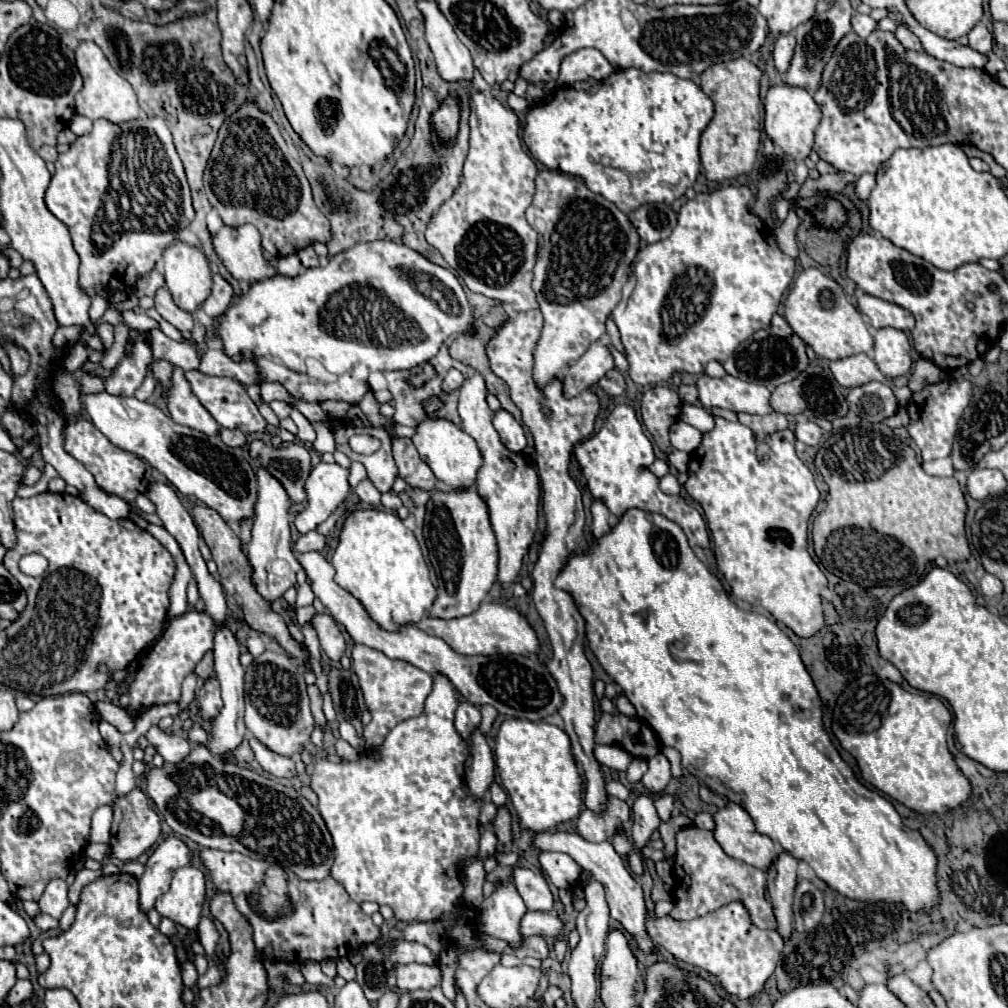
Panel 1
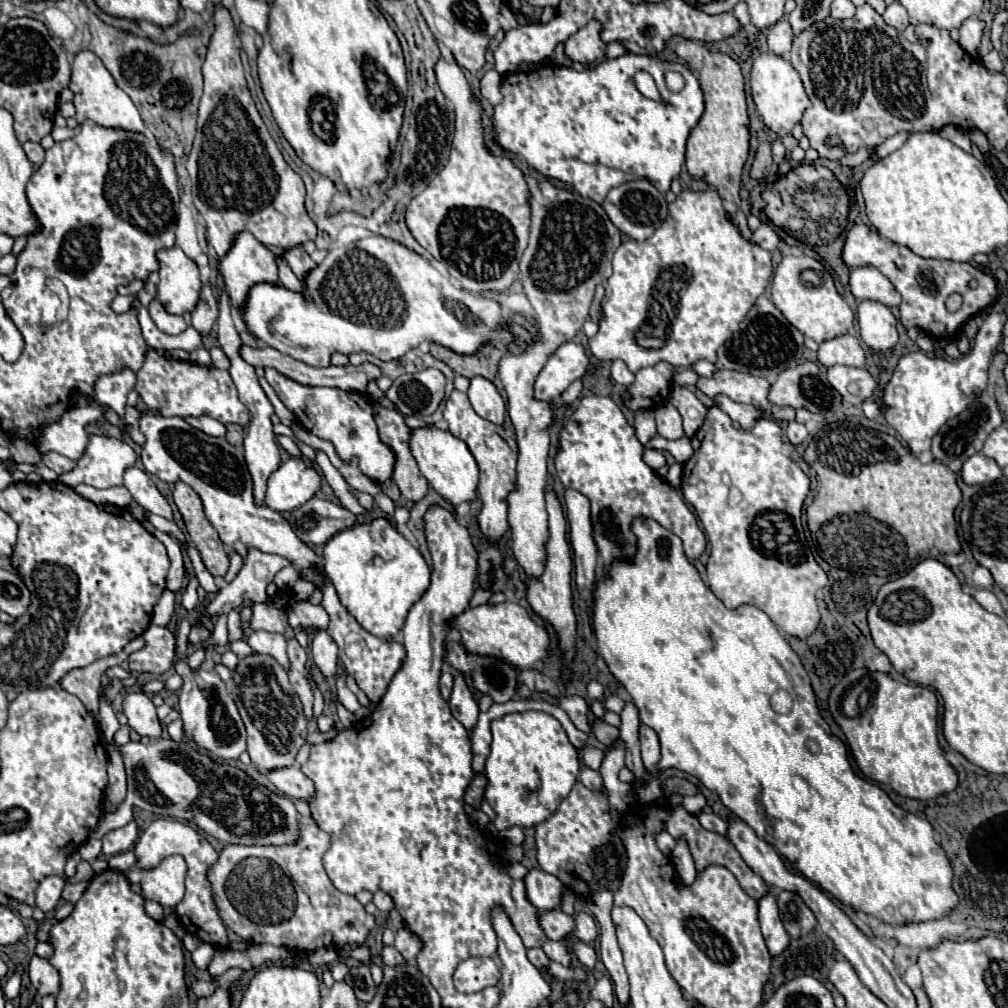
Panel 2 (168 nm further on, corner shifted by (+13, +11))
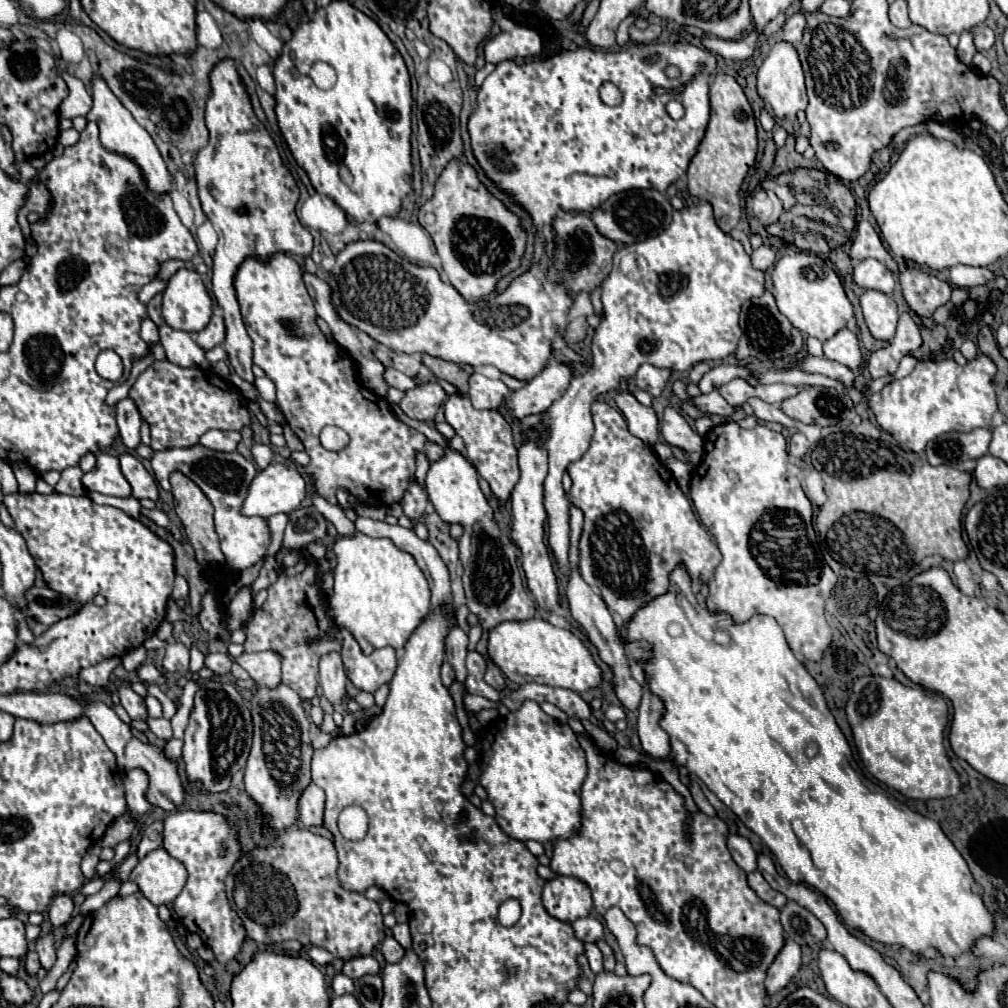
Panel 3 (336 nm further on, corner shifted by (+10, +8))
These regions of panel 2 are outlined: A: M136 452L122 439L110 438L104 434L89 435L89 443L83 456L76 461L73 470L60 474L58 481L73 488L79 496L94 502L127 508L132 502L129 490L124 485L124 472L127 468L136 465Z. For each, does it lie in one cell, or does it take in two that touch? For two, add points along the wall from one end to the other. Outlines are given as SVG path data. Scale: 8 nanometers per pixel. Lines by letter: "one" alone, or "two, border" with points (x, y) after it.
A: two, border (123, 485), (97, 488), (86, 483), (79, 483), (74, 489)

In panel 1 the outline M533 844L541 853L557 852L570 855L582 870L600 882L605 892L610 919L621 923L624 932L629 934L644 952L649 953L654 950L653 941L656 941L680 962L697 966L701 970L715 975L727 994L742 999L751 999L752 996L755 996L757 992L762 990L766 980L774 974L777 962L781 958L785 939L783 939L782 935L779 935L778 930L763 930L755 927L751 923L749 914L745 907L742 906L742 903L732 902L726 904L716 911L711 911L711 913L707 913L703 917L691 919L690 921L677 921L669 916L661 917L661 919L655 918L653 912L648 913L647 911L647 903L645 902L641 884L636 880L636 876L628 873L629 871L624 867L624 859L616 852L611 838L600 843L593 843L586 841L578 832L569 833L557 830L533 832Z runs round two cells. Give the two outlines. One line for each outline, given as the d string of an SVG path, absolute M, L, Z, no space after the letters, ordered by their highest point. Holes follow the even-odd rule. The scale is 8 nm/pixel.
M557 830L533 832L533 844L541 853L557 852L570 855L582 870L602 884L610 919L621 923L624 932L629 934L641 950L648 953L654 950L653 940L645 925L648 911L641 884L636 880L636 876L628 873L629 871L624 867L624 859L616 852L611 838L600 843L593 843L586 841L578 832L569 833Z
M738 902L690 921L677 921L669 916L655 918L653 912L649 912L645 925L651 940L673 957L715 975L727 994L742 999L751 999L762 990L766 980L774 974L785 944L778 930L755 927L745 907Z

